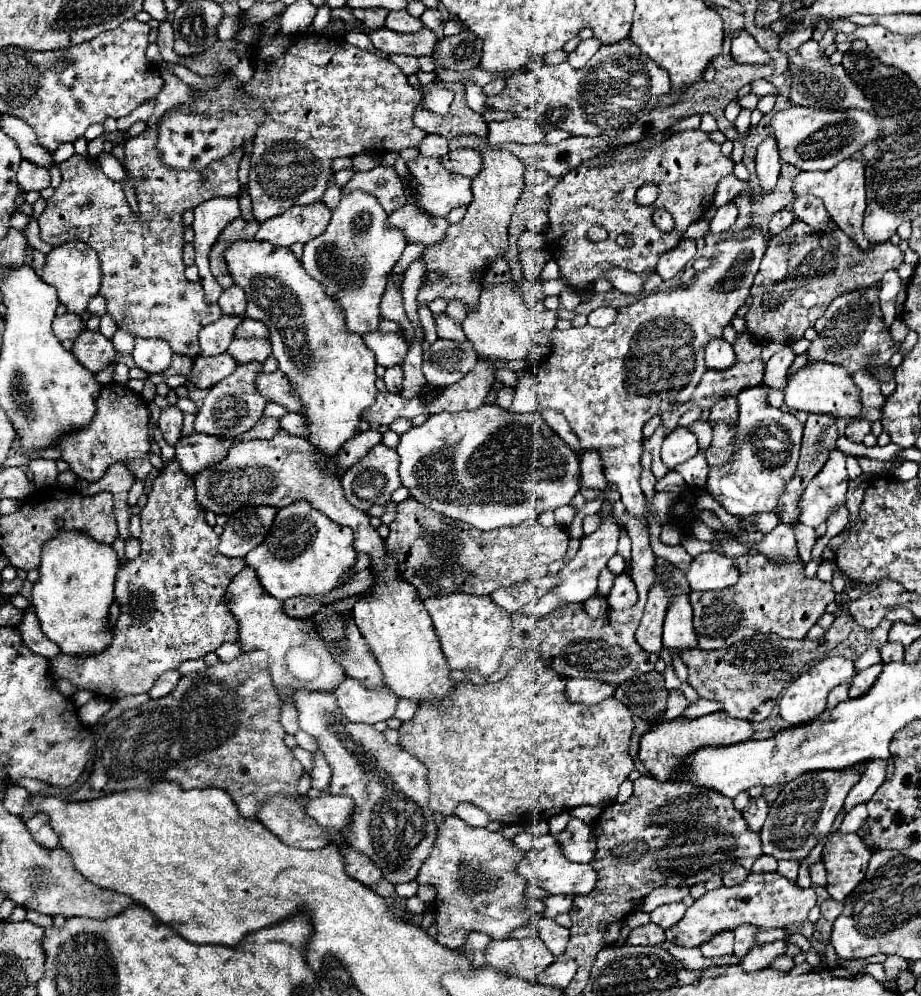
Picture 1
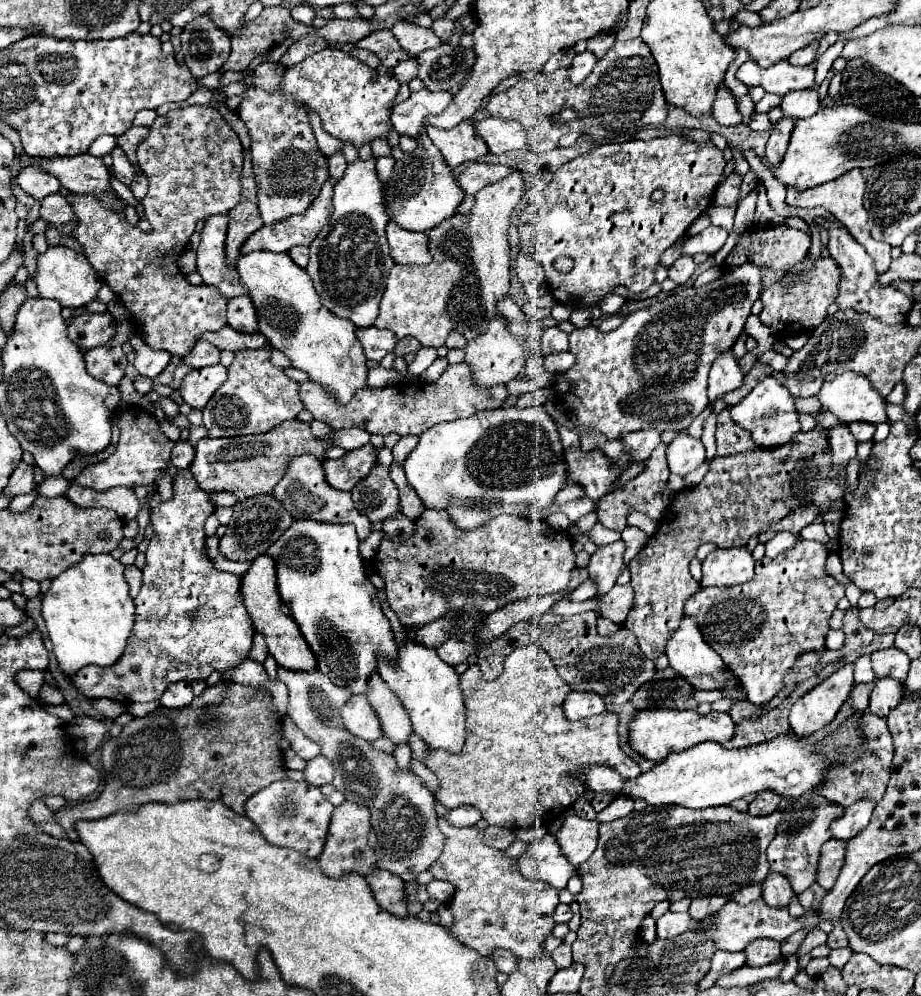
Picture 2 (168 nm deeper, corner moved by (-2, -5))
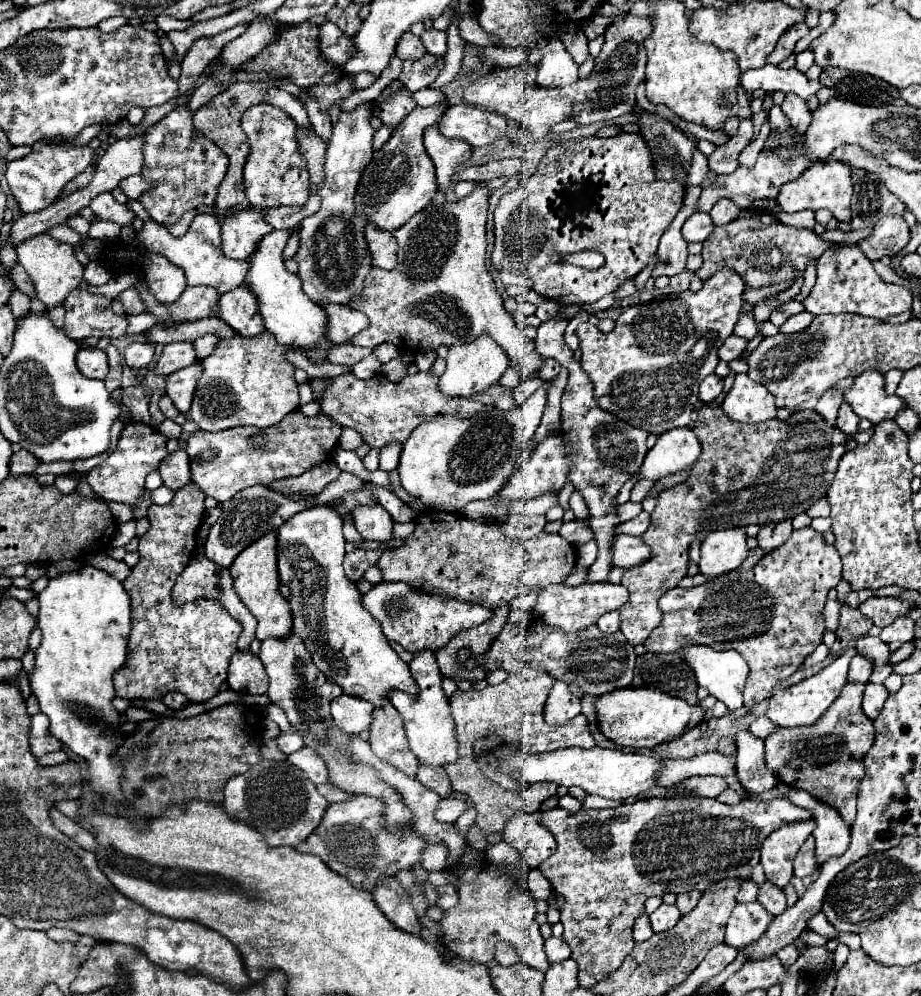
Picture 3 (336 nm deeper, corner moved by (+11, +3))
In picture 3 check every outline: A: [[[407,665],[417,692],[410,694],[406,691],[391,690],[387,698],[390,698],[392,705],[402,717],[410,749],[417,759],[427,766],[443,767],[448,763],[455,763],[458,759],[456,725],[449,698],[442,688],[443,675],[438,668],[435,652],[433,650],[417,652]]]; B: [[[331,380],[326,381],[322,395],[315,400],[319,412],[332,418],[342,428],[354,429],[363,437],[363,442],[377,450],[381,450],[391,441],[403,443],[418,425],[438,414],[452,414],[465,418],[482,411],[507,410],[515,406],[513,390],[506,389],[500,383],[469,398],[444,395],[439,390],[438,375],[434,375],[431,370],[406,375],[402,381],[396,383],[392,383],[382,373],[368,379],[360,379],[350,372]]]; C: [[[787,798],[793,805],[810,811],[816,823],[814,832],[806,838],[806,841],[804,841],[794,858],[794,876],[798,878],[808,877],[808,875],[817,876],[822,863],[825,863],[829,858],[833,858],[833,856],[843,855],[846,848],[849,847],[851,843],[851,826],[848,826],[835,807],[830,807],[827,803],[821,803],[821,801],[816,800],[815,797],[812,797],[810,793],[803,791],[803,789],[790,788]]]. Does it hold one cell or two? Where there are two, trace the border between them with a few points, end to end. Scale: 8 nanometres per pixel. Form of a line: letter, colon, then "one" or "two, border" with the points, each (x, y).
A: one
B: one
C: two, border (812, 834), (814, 838), (815, 859), (820, 864)

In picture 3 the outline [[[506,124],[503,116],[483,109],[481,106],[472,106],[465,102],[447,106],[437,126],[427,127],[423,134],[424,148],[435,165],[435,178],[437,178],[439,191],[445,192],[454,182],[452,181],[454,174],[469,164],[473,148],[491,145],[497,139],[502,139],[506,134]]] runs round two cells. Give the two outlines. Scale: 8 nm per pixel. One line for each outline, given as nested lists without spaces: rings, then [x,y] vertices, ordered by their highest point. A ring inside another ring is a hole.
[[[463,102],[447,106],[437,127],[446,138],[458,138],[476,148],[502,139],[506,134],[506,124],[503,116]]]
[[[437,126],[427,127],[424,130],[423,145],[435,165],[438,189],[445,192],[454,182],[452,181],[454,174],[469,164],[473,148],[470,143],[458,138],[446,138]]]

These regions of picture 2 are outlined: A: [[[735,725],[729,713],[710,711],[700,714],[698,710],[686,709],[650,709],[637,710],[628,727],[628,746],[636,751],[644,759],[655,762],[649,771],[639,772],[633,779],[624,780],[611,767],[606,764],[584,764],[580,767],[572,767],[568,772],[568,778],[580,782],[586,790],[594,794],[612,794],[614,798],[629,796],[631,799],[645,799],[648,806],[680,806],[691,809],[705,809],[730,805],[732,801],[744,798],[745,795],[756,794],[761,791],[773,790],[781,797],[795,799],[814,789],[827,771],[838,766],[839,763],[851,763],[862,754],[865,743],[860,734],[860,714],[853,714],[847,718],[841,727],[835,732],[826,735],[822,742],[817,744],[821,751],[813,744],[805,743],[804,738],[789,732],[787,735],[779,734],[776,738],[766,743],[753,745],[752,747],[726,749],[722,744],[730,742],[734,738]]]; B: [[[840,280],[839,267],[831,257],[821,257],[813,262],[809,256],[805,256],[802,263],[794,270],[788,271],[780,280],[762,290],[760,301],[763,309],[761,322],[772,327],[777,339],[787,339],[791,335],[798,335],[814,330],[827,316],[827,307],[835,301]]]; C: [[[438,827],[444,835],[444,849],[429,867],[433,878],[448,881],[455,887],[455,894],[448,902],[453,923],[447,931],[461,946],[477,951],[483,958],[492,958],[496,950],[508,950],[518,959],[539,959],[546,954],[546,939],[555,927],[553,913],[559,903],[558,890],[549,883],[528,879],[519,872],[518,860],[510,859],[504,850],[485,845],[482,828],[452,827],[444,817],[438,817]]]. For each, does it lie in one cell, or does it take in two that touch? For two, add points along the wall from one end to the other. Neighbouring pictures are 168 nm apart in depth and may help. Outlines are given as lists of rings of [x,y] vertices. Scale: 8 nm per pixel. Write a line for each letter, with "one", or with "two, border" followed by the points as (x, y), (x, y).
A: two, border (721, 744), (714, 740), (705, 740), (684, 750), (671, 752), (655, 764)
B: one
C: one

